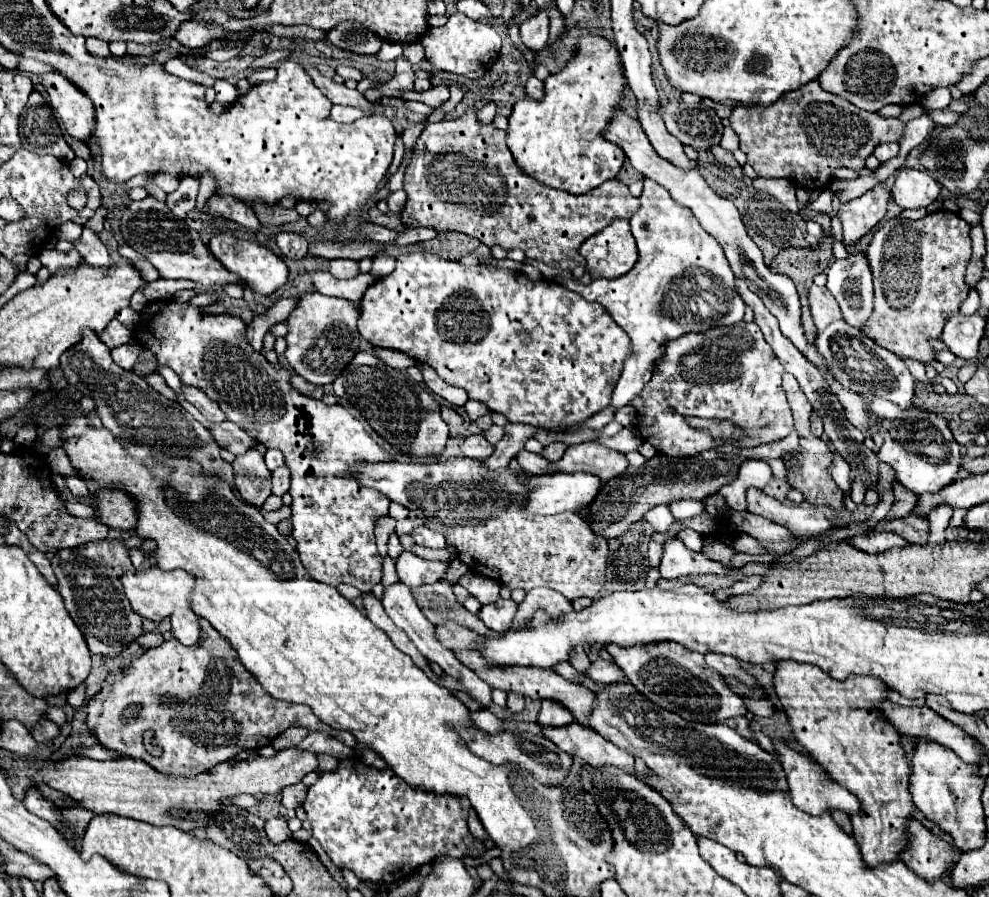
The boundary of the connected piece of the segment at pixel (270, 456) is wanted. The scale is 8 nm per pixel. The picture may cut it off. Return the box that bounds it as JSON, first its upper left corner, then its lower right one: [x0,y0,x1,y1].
[266,449,284,471]

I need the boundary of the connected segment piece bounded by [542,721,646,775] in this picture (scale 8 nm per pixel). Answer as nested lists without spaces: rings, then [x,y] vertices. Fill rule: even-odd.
[[[576,721],[570,723],[568,727],[544,727],[542,729],[544,737],[556,743],[562,751],[566,751],[572,757],[584,759],[592,767],[600,767],[600,763],[610,763],[630,775],[634,771],[644,771],[644,763],[636,761],[628,751],[616,747],[596,731],[588,727],[580,727]]]

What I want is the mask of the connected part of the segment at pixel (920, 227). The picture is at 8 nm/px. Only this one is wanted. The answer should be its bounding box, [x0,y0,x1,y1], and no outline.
[864,209,972,365]

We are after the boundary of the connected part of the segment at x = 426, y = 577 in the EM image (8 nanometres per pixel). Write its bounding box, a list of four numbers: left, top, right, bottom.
[396,551,450,587]

